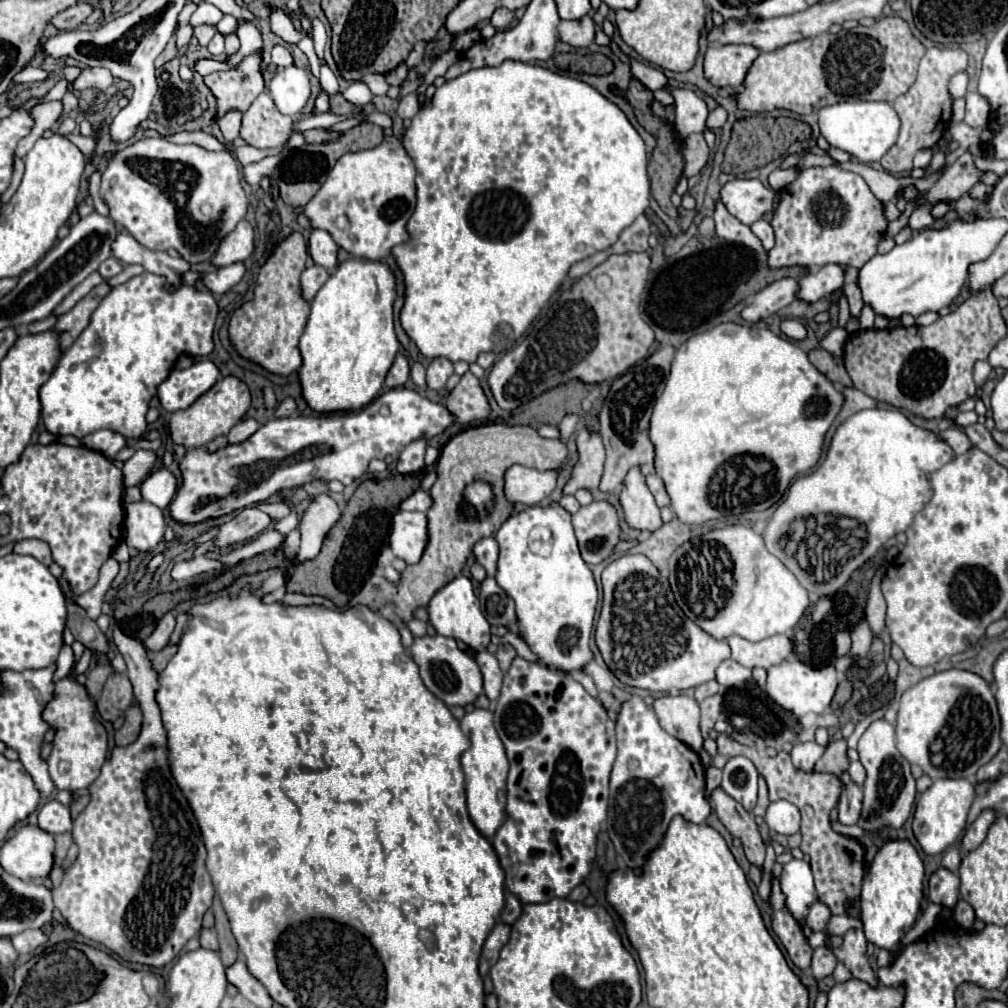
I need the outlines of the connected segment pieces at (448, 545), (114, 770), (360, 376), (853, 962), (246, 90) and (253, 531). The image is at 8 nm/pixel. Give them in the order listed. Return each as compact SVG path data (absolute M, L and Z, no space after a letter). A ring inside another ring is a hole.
M489 423L489 425L481 425L481 427L471 427L465 429L461 433L457 433L441 451L439 461L435 465L435 473L437 473L437 481L433 483L433 487L429 489L429 495L433 499L433 507L429 507L427 511L427 529L429 529L429 541L427 541L427 549L421 557L419 563L415 565L407 565L407 569L401 573L399 583L391 583L385 577L367 577L367 581L363 583L363 605L369 605L373 609L381 609L385 603L393 603L397 609L397 615L403 621L409 621L413 617L413 611L417 607L425 607L429 603L429 599L435 595L435 591L439 591L445 583L449 583L451 579L455 579L457 575L461 575L461 569L467 561L467 557L471 555L471 549L477 541L481 541L484 537L493 535L497 529L511 516L513 511L513 503L507 501L505 493L503 493L503 477L505 471L511 465L525 465L525 467L533 467L539 471L557 471L561 469L565 463L569 461L569 451L567 445L561 439L543 439L537 429L529 427L529 425L507 425L507 423ZM475 479L483 479L493 487L495 493L495 509L497 513L488 513L485 520L477 521L477 519L467 519L463 521L459 517L459 507L463 501L463 487Z
M115 629L113 641L125 657L127 675L143 711L143 729L135 743L111 751L111 757L103 763L101 775L89 787L91 801L73 821L73 839L79 845L79 855L65 871L61 885L53 889L53 901L69 927L81 935L105 945L125 961L163 967L181 953L191 937L199 937L201 917L211 907L215 889L211 879L203 879L207 873L207 851L199 825L169 771L167 733L155 703L155 691L159 687L157 671L153 671L141 641L127 637L119 629Z
M347 259L337 265L311 301L311 315L299 341L303 365L299 379L303 397L317 413L361 409L381 391L399 351L393 329L395 275L389 265L369 259Z
M849 929L843 937L843 945L833 948L830 946L829 937L826 935L826 946L832 952L835 951L835 957L841 963L845 963L845 967L853 973L855 979L869 983L871 987L879 985L877 975L873 973L873 969L869 967L869 961L865 957L865 949L867 949L867 939L863 935L863 929Z
M259 51L247 55L237 69L217 71L207 75L205 83L217 97L219 117L233 107L239 111L247 111L251 101L265 89L265 83L261 77Z
M245 507L231 521L219 527L215 547L225 549L243 541L251 541L253 537L263 533L269 525L271 525L271 517L265 511L257 507Z

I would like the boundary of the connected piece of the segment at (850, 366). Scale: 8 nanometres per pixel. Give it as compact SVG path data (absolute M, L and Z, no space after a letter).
M983 289L975 295L971 295L965 303L961 303L955 311L951 311L945 317L939 317L933 325L921 327L893 327L893 329L869 329L869 331L855 331L847 337L843 359L845 369L853 381L853 387L867 393L869 397L877 401L885 401L897 409L907 409L919 417L933 419L941 417L949 407L959 405L961 401L975 395L975 383L973 383L973 363L985 361L989 351L1007 335L1007 325L1001 317L997 297L991 293L991 289Z

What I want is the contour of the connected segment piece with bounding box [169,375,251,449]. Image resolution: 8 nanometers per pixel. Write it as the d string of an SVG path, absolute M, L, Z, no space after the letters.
M223 377L219 379L207 393L203 393L191 407L183 411L175 411L169 419L169 429L171 429L171 439L177 445L183 445L187 449L197 449L207 445L219 435L227 435L233 425L241 421L241 417L247 413L251 405L251 395L247 385L237 379L237 377Z

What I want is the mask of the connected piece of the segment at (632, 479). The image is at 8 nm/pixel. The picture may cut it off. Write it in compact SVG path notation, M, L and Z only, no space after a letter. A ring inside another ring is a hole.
M639 465L627 471L627 477L623 479L623 487L619 493L619 501L623 507L625 519L633 529L655 531L661 527L659 507L645 483L645 475L641 473Z

